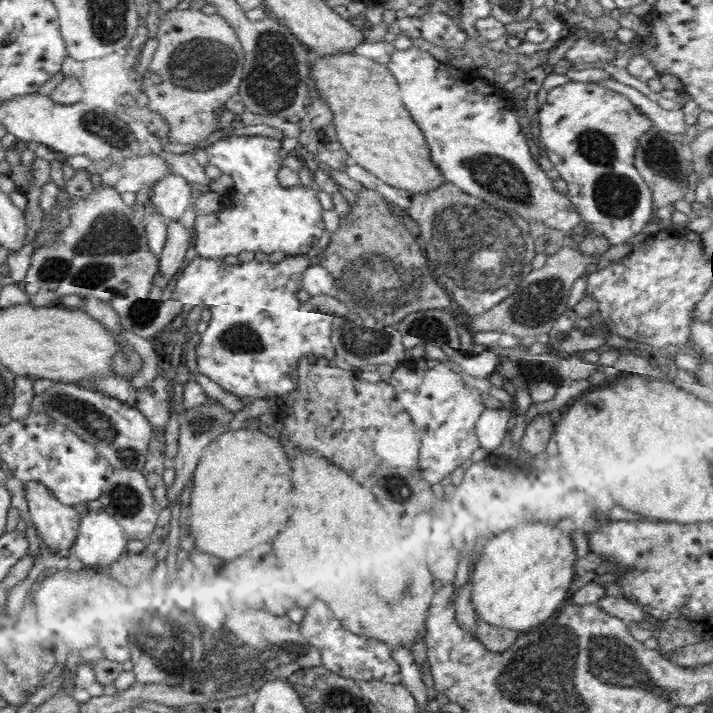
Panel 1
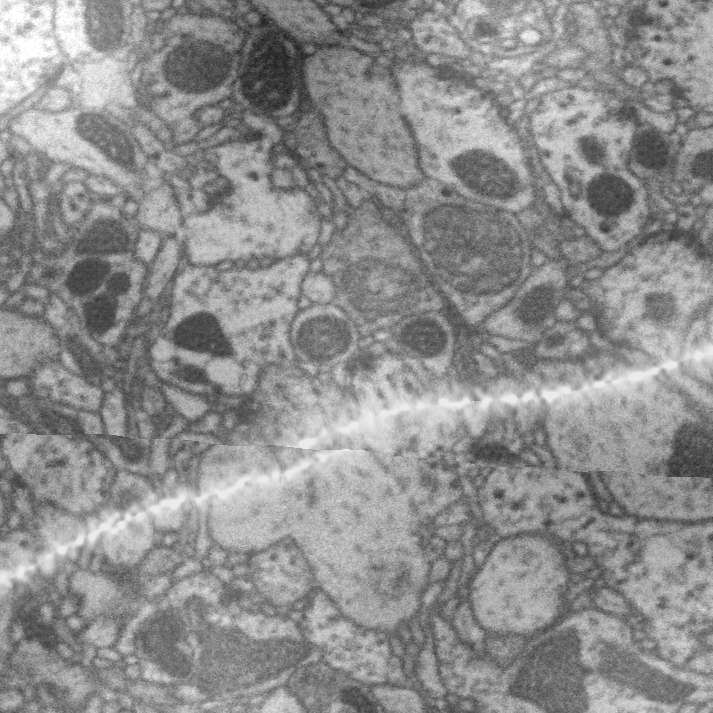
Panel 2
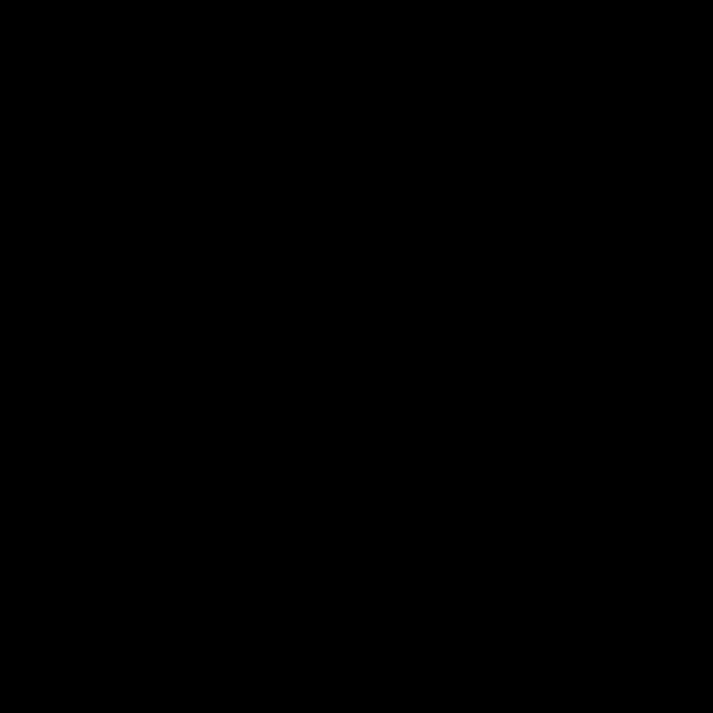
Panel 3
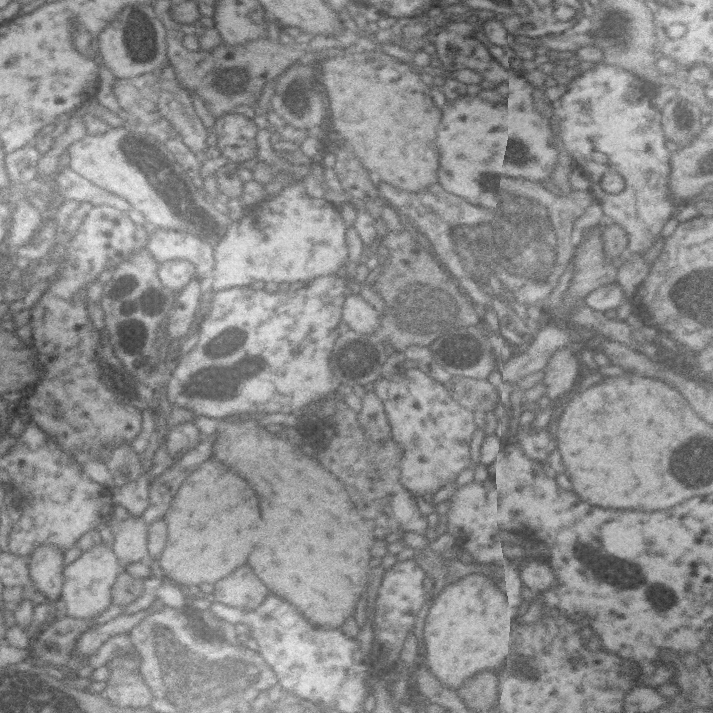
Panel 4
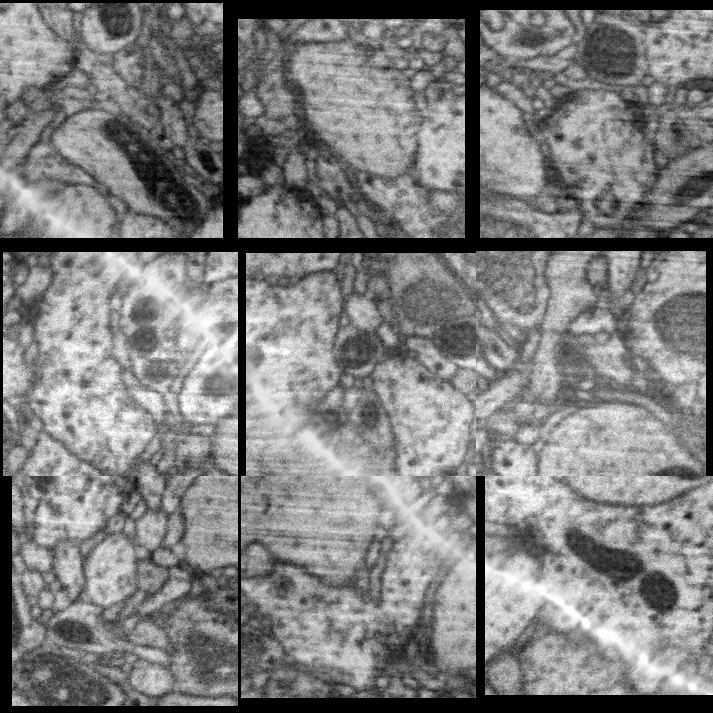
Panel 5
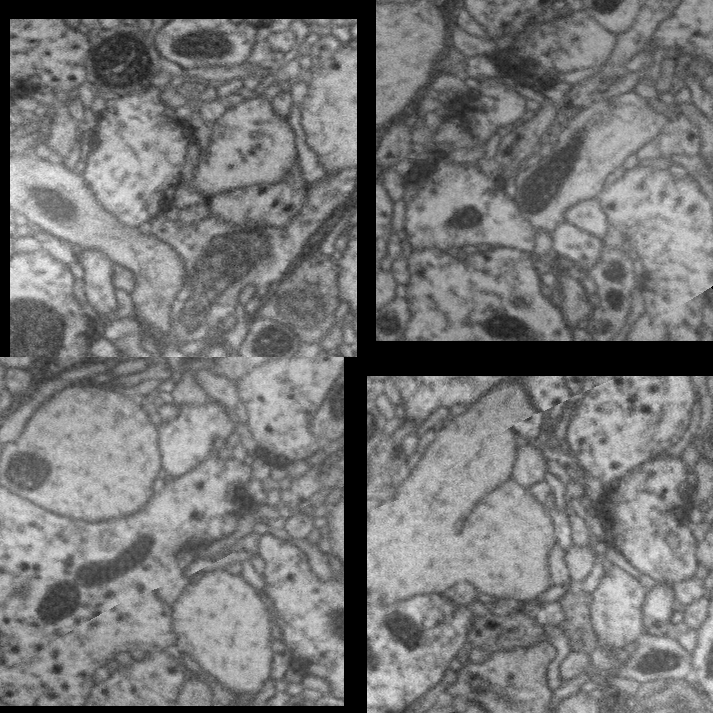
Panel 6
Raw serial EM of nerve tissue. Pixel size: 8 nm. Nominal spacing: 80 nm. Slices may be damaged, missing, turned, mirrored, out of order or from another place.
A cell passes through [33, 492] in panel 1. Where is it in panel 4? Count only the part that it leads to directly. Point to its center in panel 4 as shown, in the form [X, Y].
[46, 564]

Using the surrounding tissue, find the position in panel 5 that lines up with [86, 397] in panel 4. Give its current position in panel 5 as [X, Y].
[99, 400]

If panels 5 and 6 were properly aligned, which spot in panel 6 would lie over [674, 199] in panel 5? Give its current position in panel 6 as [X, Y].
[57, 207]

